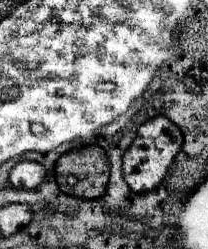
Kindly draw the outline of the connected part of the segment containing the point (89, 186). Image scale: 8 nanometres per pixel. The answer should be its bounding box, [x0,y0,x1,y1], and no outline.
[55,145,109,197]

